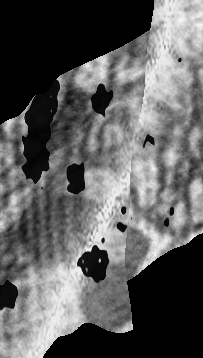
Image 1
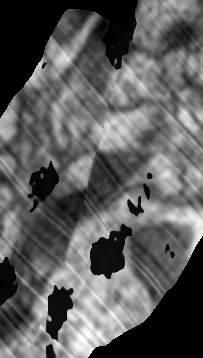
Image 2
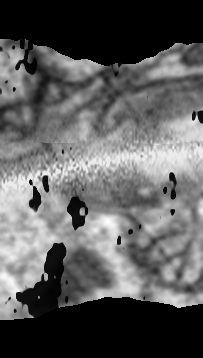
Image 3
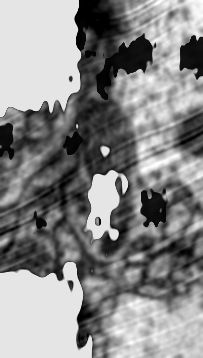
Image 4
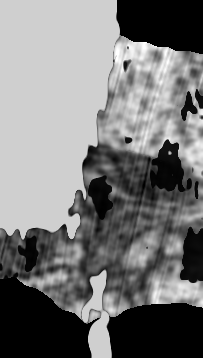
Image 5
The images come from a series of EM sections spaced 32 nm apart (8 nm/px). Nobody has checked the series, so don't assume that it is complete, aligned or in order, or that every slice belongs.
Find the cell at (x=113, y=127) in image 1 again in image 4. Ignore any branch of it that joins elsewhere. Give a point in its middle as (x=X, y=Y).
(x=54, y=215)

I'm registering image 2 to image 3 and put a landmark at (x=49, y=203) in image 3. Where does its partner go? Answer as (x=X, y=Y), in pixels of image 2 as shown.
(x=84, y=231)

